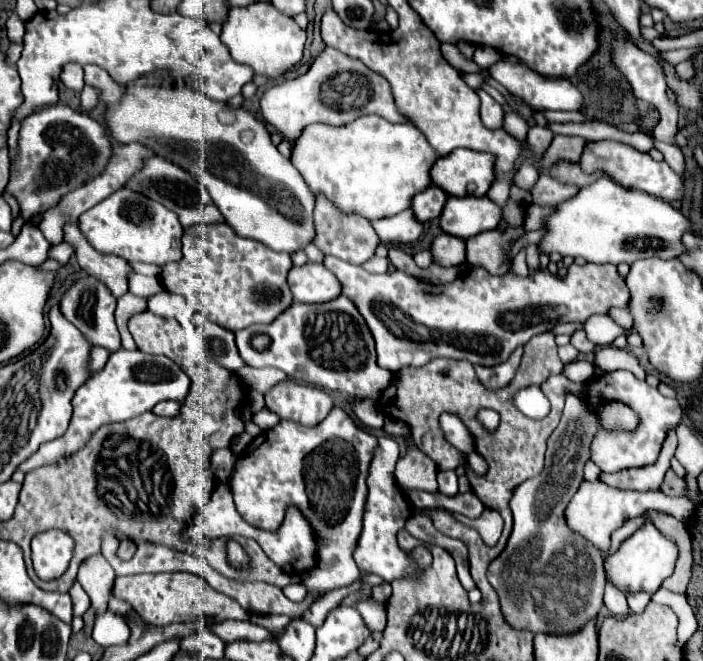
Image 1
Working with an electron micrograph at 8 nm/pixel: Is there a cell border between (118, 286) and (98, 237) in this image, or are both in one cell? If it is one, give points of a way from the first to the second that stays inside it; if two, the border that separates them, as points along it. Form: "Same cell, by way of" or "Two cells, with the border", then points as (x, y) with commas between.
Two cells, with the border (78, 222), (80, 230), (97, 251), (106, 254), (117, 254), (119, 257), (123, 257), (125, 261), (130, 262)

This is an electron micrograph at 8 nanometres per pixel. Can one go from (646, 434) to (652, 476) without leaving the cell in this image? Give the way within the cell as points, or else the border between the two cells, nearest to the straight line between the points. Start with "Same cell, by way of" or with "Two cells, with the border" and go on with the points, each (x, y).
Two cells, with the border (602, 473), (611, 474), (623, 469), (638, 469), (654, 465), (659, 458), (668, 434), (674, 431)

